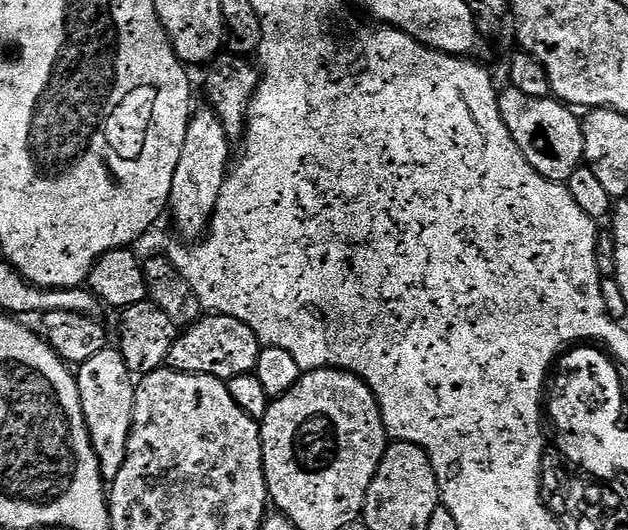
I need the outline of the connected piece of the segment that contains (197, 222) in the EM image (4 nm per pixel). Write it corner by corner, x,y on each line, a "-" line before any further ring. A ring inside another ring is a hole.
209,107
200,109
189,118
187,139
183,139
183,151
179,151
179,167
175,167
175,179
171,179
169,196
168,212
173,213
173,221
185,239
200,238
208,230
219,191
223,191
223,183
231,168
231,139
221,122
220,112

